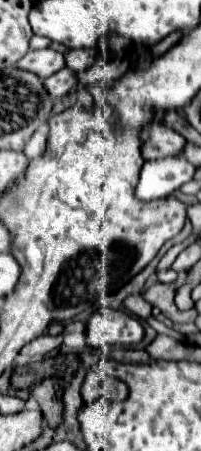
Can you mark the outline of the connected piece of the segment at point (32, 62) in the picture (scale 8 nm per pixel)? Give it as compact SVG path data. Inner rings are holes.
M45 48L45 50L29 50L19 62L17 66L21 70L29 70L39 74L41 78L47 78L51 74L55 74L57 70L65 68L65 54L53 50L53 48Z

